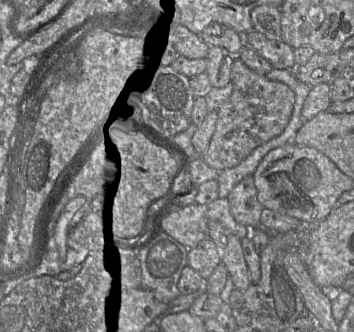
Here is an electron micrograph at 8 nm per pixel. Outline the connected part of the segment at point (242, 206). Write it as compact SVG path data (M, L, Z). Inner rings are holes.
M252 175L244 177L227 197L230 211L235 220L249 229L261 227L261 212L264 207L257 197L257 189Z

